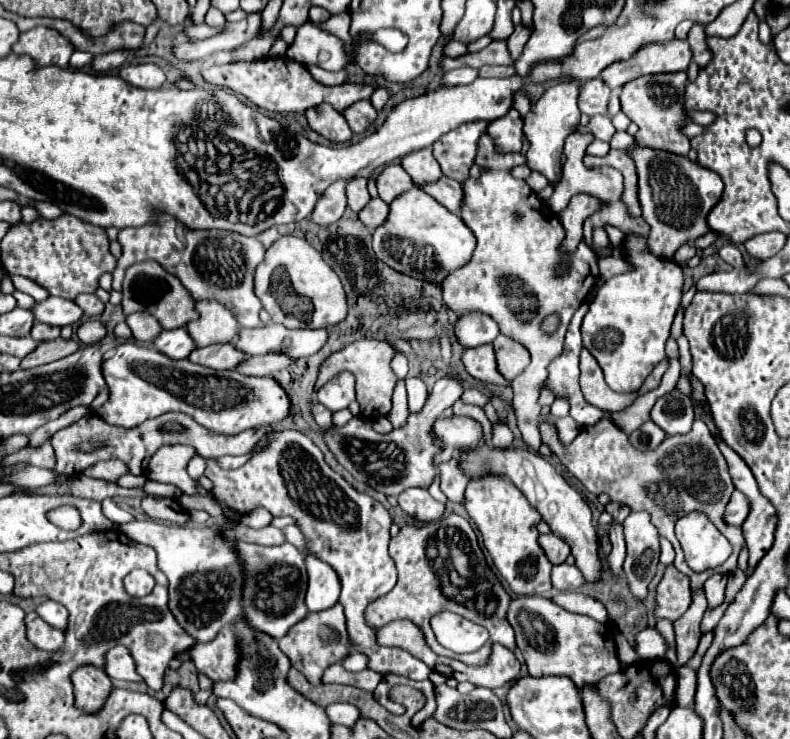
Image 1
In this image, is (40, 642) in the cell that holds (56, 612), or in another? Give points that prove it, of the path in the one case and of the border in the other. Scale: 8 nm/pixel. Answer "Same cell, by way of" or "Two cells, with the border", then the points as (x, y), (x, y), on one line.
Two cells, with the border (35, 612), (44, 621), (46, 621), (46, 623), (49, 623), (52, 627), (57, 627), (59, 630), (65, 632)

